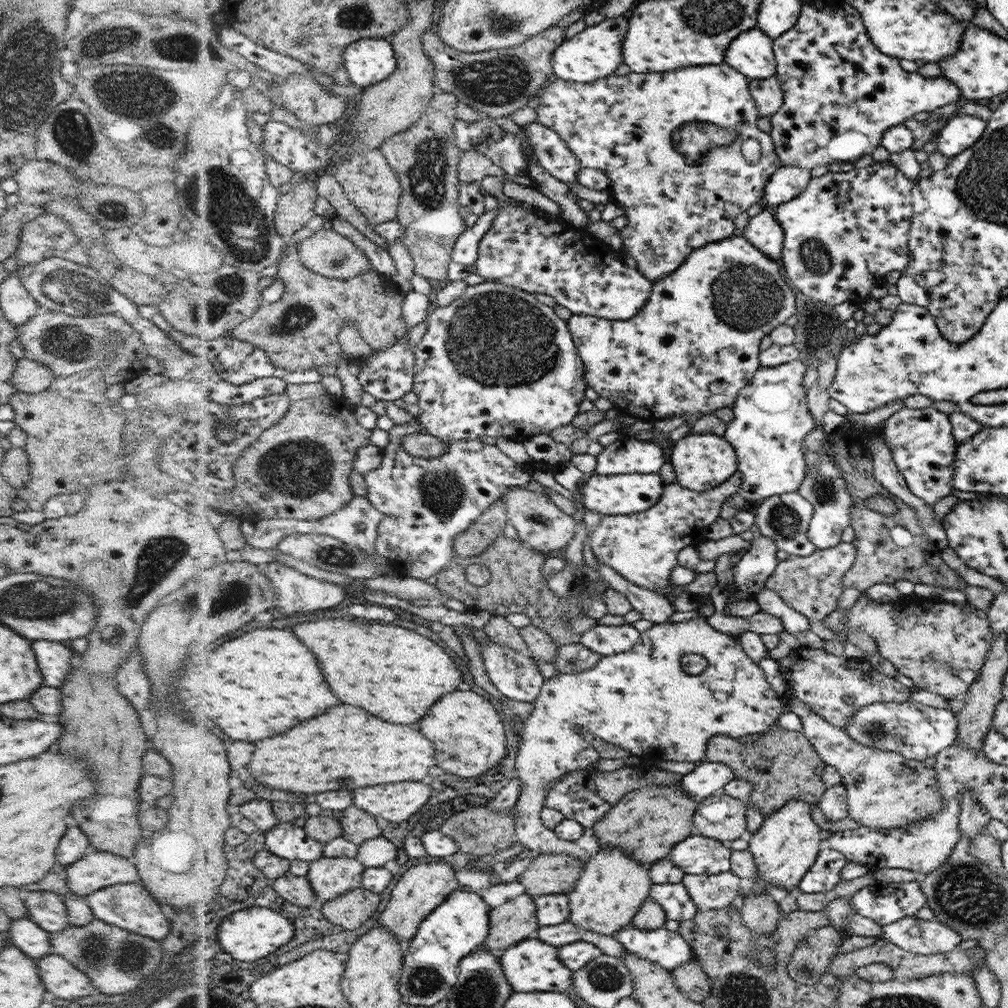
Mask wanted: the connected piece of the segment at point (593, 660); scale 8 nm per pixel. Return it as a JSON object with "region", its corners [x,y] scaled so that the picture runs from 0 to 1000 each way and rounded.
{"region":[[[576,637],[555,640],[550,659],[553,666],[560,669],[574,668],[587,663],[598,650],[581,643]]]}

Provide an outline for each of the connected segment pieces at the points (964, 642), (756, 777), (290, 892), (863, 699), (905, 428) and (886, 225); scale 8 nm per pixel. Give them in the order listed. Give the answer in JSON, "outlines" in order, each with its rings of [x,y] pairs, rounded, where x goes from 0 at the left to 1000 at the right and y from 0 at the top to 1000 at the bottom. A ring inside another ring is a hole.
{"outlines":[[[[858,588],[840,604],[840,620],[844,624],[860,627],[870,639],[870,647],[882,655],[890,667],[901,671],[909,685],[915,684],[938,692],[958,689],[965,677],[972,671],[985,641],[986,629],[978,606],[968,604],[960,597],[946,599],[923,592],[907,592],[900,601],[891,598],[872,598]]],[[[764,721],[744,739],[736,739],[719,729],[708,730],[703,736],[702,747],[695,755],[700,756],[716,756],[728,764],[728,772],[746,778],[745,791],[739,798],[741,802],[754,803],[759,812],[784,794],[796,794],[812,800],[821,783],[815,773],[816,765],[821,761],[807,738],[796,726],[782,726],[774,721]]],[[[289,865],[275,871],[272,881],[289,896],[297,900],[315,900],[316,889],[305,869],[294,869]]],[[[794,643],[783,650],[771,655],[775,672],[782,683],[783,692],[790,691],[793,695],[799,696],[810,710],[817,712],[819,716],[825,717],[827,721],[838,723],[843,718],[843,712],[855,704],[856,700],[873,696],[899,696],[905,694],[904,684],[890,676],[887,672],[879,671],[871,667],[865,659],[855,654],[843,654],[839,651],[829,651],[815,644]],[[845,690],[846,698],[841,698],[839,692]]],[[[926,403],[913,406],[895,405],[875,419],[878,439],[890,465],[898,474],[903,488],[919,500],[927,501],[944,488],[945,458],[948,457],[949,438],[944,433],[941,412]]],[[[881,159],[866,161],[856,168],[847,166],[841,171],[821,170],[817,175],[808,176],[796,192],[766,206],[770,217],[779,230],[778,253],[774,263],[782,280],[804,299],[829,304],[837,300],[858,301],[867,296],[865,288],[880,284],[881,270],[896,270],[903,258],[901,228],[904,225],[905,202],[903,202],[902,177]],[[841,190],[843,199],[834,200],[829,194]]]]}

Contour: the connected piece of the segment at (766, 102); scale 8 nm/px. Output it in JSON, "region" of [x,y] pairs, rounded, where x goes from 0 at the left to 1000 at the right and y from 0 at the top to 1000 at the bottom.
{"region":[[[770,75],[748,78],[744,81],[744,89],[757,117],[764,117],[778,103],[778,90]]]}

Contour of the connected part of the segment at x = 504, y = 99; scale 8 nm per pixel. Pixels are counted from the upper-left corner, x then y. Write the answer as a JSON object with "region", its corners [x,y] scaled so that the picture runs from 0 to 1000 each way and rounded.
{"region":[[[550,26],[517,45],[476,53],[454,52],[442,46],[429,29],[421,34],[420,43],[432,63],[432,82],[442,92],[451,93],[460,104],[493,119],[520,107],[522,101],[532,95],[532,89],[544,83],[544,73],[548,73],[549,66],[546,56],[561,40],[561,30]]]}

